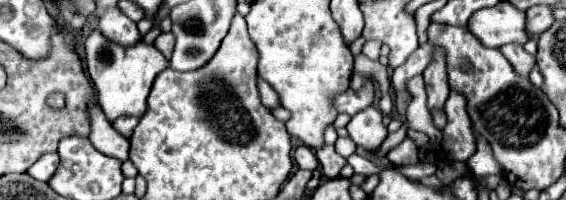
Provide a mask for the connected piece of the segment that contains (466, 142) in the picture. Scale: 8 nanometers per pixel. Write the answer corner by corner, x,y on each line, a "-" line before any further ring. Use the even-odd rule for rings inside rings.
450,91
450,97
444,107
448,123
444,127
442,147
452,161
466,161
476,153
476,139
472,133
472,121
466,113
466,99
458,91

